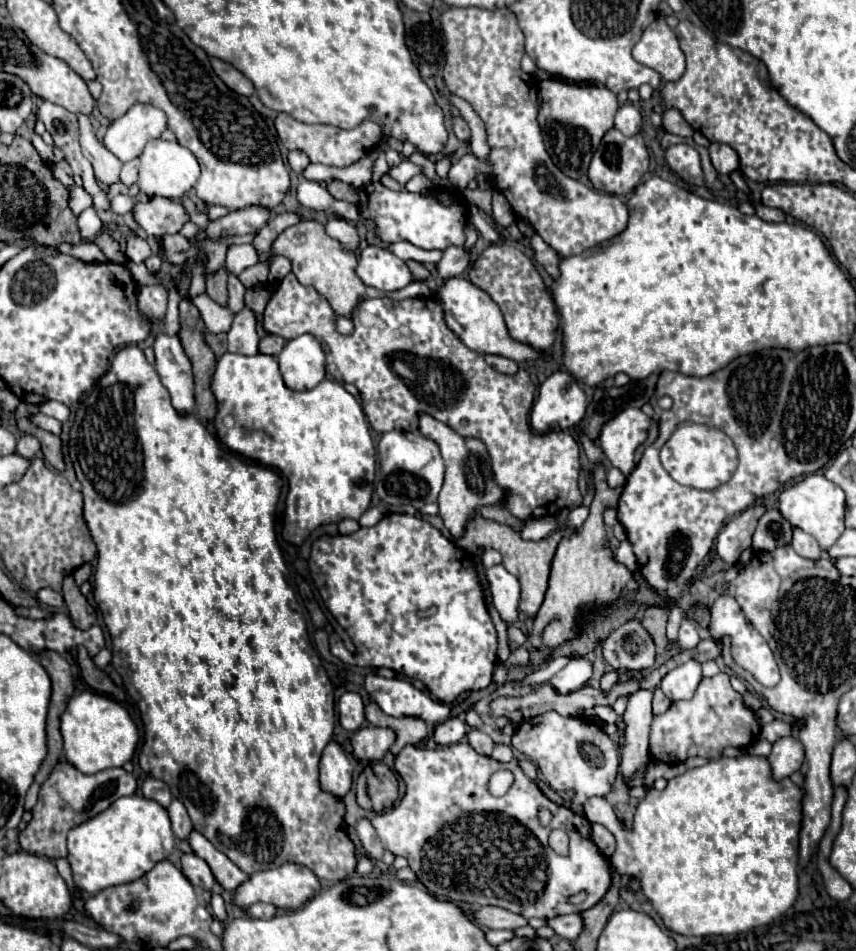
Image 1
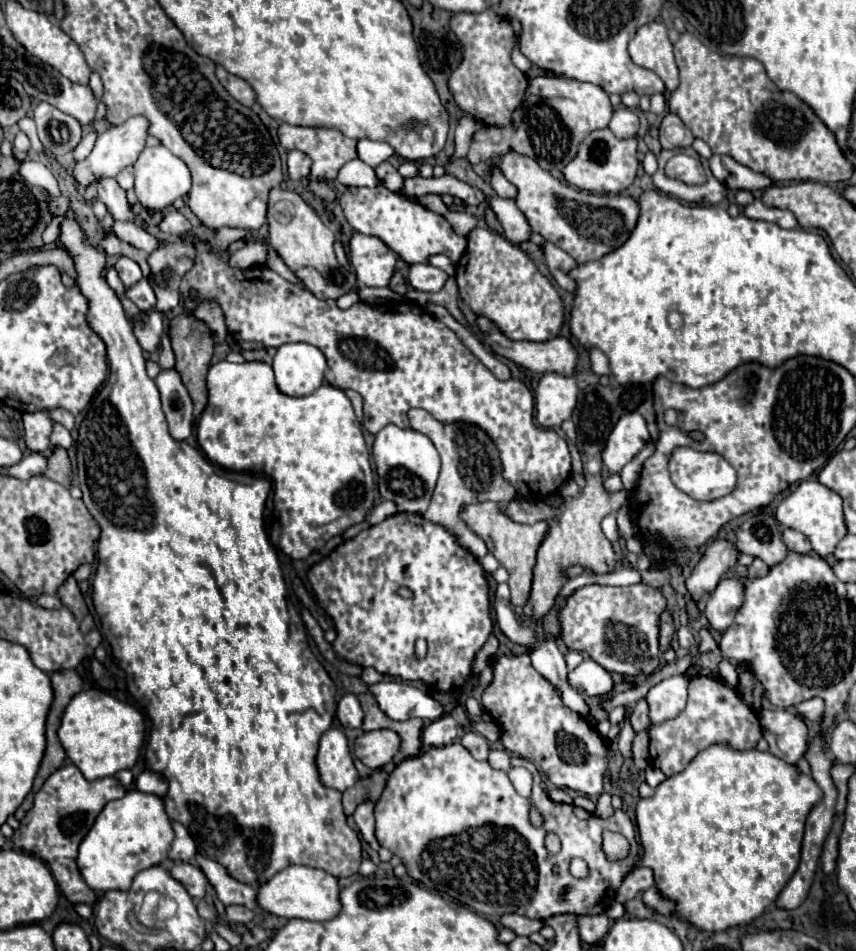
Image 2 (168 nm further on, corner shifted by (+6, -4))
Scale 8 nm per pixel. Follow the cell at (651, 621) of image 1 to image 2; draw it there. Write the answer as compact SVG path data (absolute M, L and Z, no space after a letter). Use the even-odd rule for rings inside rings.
M664 612L664 616L660 618L660 650L666 652L672 644L672 636L674 636L676 628L674 628L674 618L672 612Z

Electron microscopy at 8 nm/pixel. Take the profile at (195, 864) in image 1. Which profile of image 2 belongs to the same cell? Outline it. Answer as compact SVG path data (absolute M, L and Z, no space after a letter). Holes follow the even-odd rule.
M176 862L174 868L170 870L170 874L188 890L188 894L190 894L192 898L196 898L196 900L204 898L208 880L206 880L204 872L202 872L198 866L188 864L188 862Z

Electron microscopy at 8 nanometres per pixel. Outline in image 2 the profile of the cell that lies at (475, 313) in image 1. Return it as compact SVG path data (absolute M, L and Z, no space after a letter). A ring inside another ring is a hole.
M478 316L476 318L476 328L480 332L486 334L486 346L492 348L492 352L532 370L532 372L540 372L540 374L546 374L546 372L558 372L562 376L572 376L576 372L576 364L578 364L578 352L576 348L572 346L572 342L564 336L556 336L552 340L546 340L546 342L514 342L514 340L508 340L488 318L484 316Z

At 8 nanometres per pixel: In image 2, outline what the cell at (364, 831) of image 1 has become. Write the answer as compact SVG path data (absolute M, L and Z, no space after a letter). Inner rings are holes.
M362 802L356 812L354 812L354 822L358 826L358 830L362 832L364 840L378 850L378 842L376 842L376 836L374 836L374 802Z

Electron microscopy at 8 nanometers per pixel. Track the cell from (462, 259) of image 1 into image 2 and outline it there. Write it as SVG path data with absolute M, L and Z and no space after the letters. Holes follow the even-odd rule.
M430 264L410 266L408 284L418 292L438 292L446 280L448 280L448 274L436 266L430 266Z

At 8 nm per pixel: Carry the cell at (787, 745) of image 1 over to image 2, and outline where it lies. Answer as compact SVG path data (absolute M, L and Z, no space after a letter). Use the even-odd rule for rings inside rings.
M762 710L760 724L770 752L788 764L796 764L808 750L808 726L790 710Z

